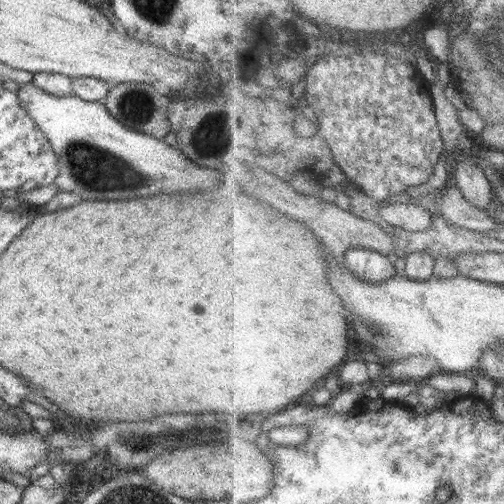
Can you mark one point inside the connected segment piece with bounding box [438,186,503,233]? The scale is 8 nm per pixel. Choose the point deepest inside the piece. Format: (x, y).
(453, 204)

